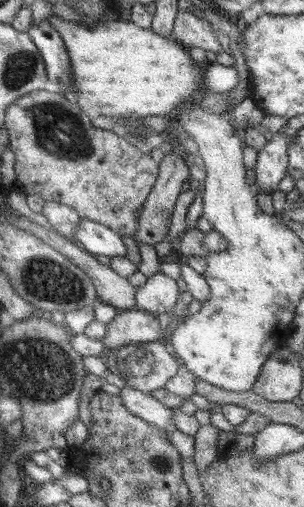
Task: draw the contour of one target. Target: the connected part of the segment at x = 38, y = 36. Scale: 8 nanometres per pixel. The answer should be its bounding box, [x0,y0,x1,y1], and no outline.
[27,19,74,94]

